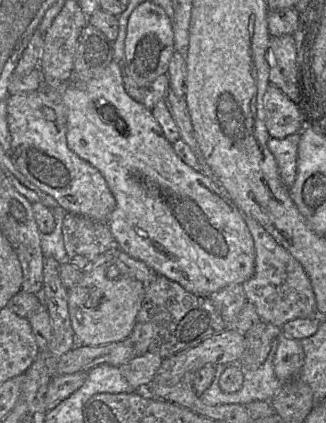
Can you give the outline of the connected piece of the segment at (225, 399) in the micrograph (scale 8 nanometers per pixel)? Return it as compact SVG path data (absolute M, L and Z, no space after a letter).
M278 340L271 345L265 362L255 370L244 372L241 389L235 393L224 393L219 386L219 378L214 378L211 386L200 395L201 400L210 406L222 404L247 405L253 401L271 401L282 386L274 372L274 358Z

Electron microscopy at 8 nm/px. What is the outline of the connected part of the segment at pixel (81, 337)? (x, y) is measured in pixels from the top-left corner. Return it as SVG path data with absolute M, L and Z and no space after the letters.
M113 250L100 254L87 269L82 270L83 277L80 282L68 290L68 310L75 333L75 347L77 342L83 346L91 347L119 342L127 339L132 333L145 297L145 286L142 282L127 276L120 276L117 279L107 278L106 271L114 264L116 265L116 258Z

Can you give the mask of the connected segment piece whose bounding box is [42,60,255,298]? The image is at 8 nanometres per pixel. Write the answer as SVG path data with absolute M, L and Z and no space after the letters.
M113 60L99 77L91 79L86 85L74 85L72 83L45 83L43 79L42 89L44 89L50 97L53 97L57 101L61 101L66 109L66 139L68 147L80 158L89 162L99 170L105 178L108 187L116 200L115 209L107 218L106 224L108 225L119 249L132 258L145 263L156 274L177 282L186 291L198 296L209 298L212 293L217 292L228 285L242 285L252 277L255 269L255 248L253 237L245 221L245 216L230 199L226 191L208 172L199 172L194 170L192 167L185 164L176 154L173 149L173 145L164 136L163 130L155 120L151 110L134 100L126 92L123 81L123 71L119 62Z

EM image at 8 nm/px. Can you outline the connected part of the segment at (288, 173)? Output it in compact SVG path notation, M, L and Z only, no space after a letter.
M295 133L284 139L271 138L268 148L273 154L281 181L290 190L297 175L298 145L301 133Z

